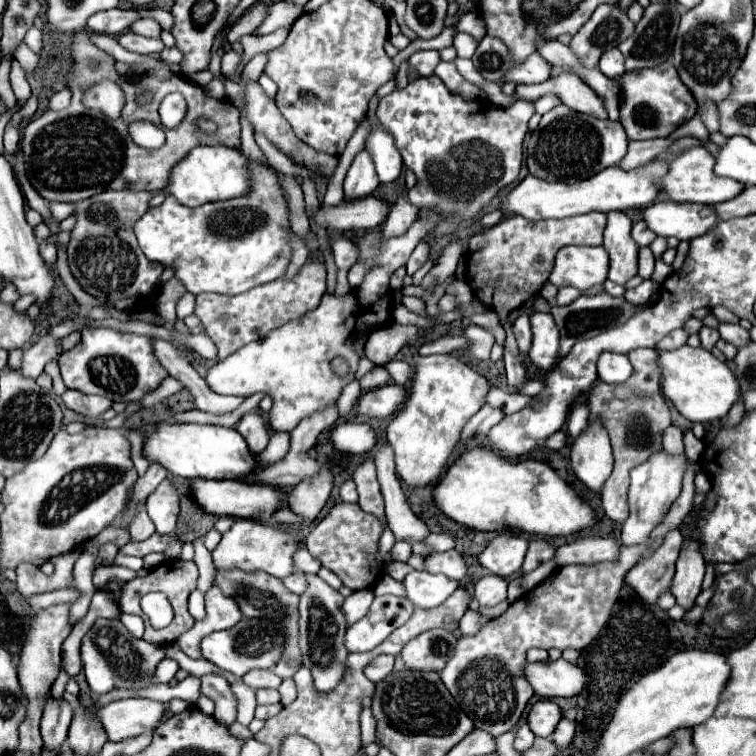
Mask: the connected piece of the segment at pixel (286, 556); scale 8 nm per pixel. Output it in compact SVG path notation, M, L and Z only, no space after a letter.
M236 519L234 525L222 535L222 541L218 543L218 547L212 551L214 565L218 569L238 567L242 571L262 569L262 571L272 573L276 577L290 575L294 571L292 555L302 545L302 541L290 531L280 531L280 529L270 527L270 525L266 525L266 527L256 527L256 525L262 525L262 523L256 523L250 519Z

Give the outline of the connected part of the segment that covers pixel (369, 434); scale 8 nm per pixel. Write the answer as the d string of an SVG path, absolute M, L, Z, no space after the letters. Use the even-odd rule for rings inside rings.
M342 421L330 431L330 441L334 443L334 449L340 453L362 455L376 445L376 435L368 423Z

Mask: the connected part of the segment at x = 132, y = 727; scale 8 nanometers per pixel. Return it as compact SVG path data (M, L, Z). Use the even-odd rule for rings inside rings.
M122 699L112 701L98 711L110 741L124 741L152 731L160 725L166 713L166 703L154 699Z

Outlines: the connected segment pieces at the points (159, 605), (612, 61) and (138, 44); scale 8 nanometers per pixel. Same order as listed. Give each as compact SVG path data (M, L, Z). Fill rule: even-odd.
M148 593L142 597L142 611L148 615L154 629L162 629L172 621L172 607L166 595Z
M610 49L606 53L602 53L602 59L598 63L598 69L610 77L610 79L618 79L626 73L624 69L624 55L618 49Z
M124 31L120 35L120 45L128 51L134 51L134 53L160 53L164 49L164 43L160 39L152 39L152 37L142 37L142 35L136 35L132 31Z

